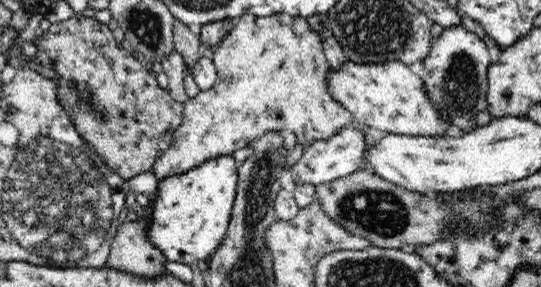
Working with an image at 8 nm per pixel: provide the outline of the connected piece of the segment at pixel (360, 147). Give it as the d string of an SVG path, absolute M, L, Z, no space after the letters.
M364 127L361 131L341 128L326 140L313 141L305 146L306 150L302 153L296 163L290 167L290 174L295 186L311 185L315 189L319 185L326 185L328 182L339 180L354 171L364 167L363 152L366 148L363 142Z

